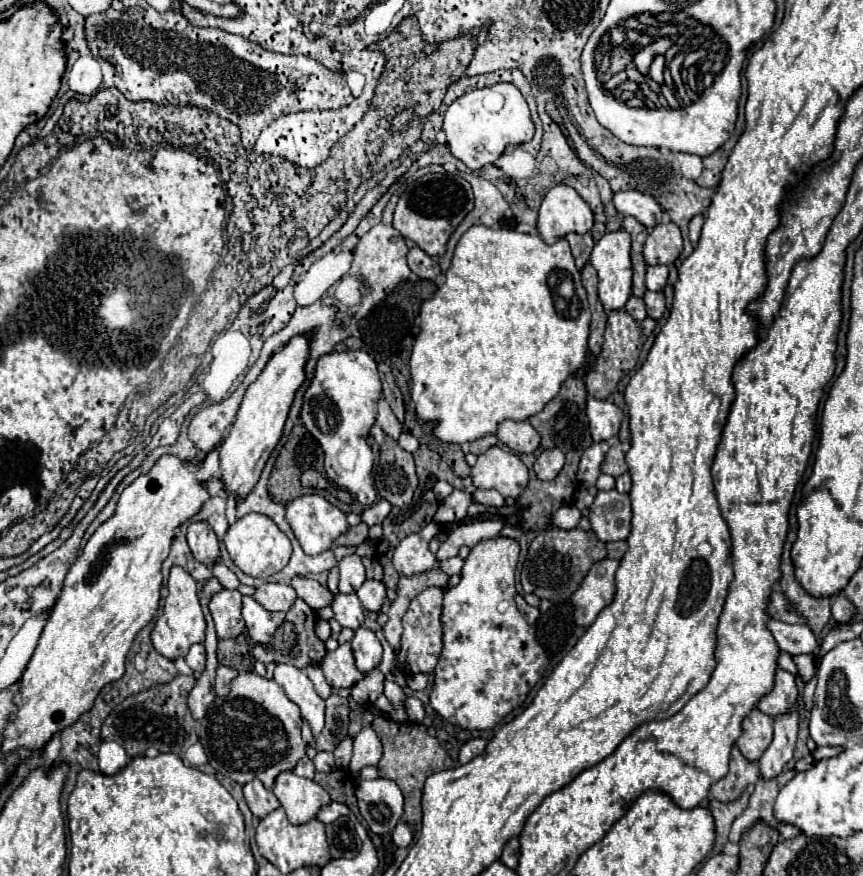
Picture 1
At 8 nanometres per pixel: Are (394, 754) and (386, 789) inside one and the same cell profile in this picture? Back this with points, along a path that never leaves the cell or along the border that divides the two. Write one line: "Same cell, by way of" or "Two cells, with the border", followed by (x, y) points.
Two cells, with the border (378, 777), (392, 779), (399, 786), (399, 789), (402, 791), (404, 797), (404, 813), (402, 816), (402, 820)

